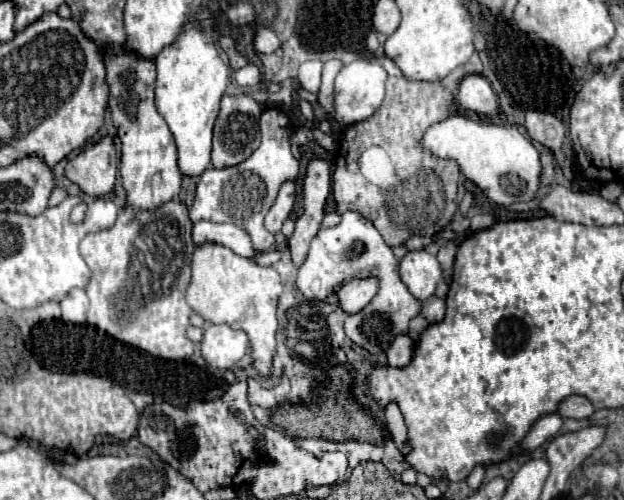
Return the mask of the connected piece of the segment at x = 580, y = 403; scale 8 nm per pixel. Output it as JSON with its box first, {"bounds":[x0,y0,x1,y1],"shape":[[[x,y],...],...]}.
{"bounds":[557,395,595,419],"shape":[[[571,395],[569,399],[563,399],[559,403],[559,407],[557,407],[557,415],[563,417],[563,419],[567,419],[567,417],[587,419],[587,417],[591,417],[593,411],[595,411],[593,405],[585,397],[581,397],[581,395]]]}

